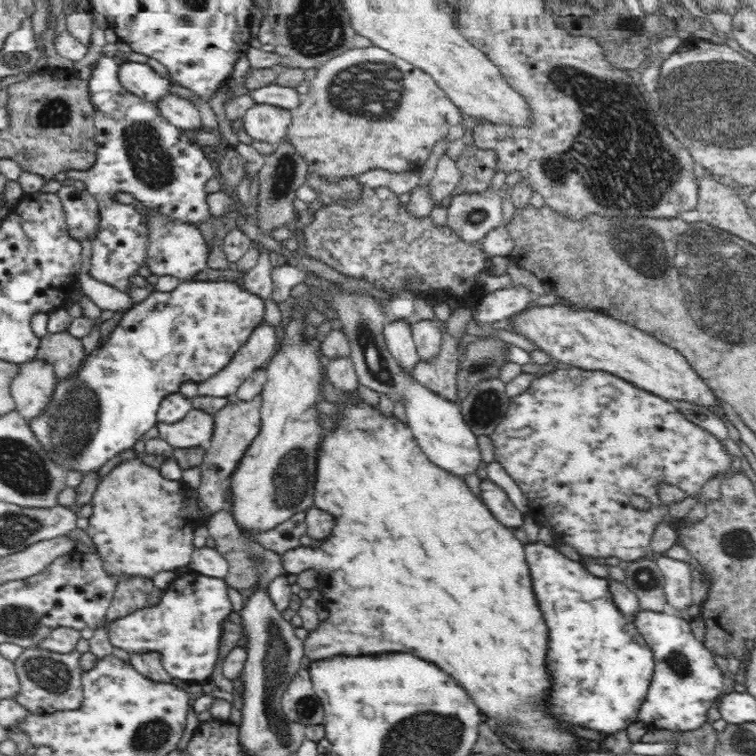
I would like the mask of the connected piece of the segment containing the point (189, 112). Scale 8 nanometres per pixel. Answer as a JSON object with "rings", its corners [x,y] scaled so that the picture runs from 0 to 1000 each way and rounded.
{"rings":[[[237,119],[222,122],[217,130],[206,135],[206,140],[224,163],[245,171],[269,169],[265,151],[257,138],[237,124]]]}

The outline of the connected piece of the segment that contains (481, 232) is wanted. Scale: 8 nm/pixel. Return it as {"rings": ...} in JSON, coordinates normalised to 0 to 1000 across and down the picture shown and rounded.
{"rings":[[[653,231],[648,250],[601,259],[593,272],[593,299],[612,319],[636,319],[646,307],[665,300],[665,271],[660,259],[669,233]]]}

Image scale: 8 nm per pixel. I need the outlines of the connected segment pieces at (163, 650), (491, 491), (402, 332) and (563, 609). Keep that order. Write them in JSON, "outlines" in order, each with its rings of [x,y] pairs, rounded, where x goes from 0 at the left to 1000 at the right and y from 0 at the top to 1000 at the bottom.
{"outlines":[[[[265,758],[241,762],[228,770],[204,804],[188,804],[139,825],[149,854],[171,865],[210,865],[213,884],[228,897],[263,906],[280,898],[291,865],[296,823],[307,810],[302,774],[292,765]]],[[[647,632],[634,640],[639,665],[664,694],[681,702],[689,701],[693,680],[672,660],[669,651]]],[[[526,422],[513,427],[507,442],[513,463],[519,467],[520,476],[524,476],[525,484],[530,487],[533,497],[545,497],[556,472],[550,467],[544,430],[537,422]]],[[[698,717],[693,722],[694,741],[700,749],[700,757],[704,759],[704,770],[706,770],[706,786],[709,791],[714,791],[714,807],[720,807],[720,817],[725,817],[725,836],[728,836],[728,849],[725,849],[725,876],[730,876],[730,886],[735,886],[735,929],[741,929],[741,939],[746,939],[746,944],[751,944],[751,950],[757,950],[757,955],[762,955],[762,960],[772,960],[780,966],[791,966],[804,975],[819,966],[828,966],[836,955],[841,955],[841,934],[847,937],[852,929],[852,907],[860,907],[860,897],[865,889],[864,865],[857,865],[857,853],[848,844],[848,839],[841,839],[841,833],[836,833],[836,828],[831,828],[831,817],[825,816],[820,806],[811,799],[810,788],[800,778],[799,765],[787,762],[779,757],[771,745],[755,741],[735,729],[733,724],[724,720],[709,717]]]]}

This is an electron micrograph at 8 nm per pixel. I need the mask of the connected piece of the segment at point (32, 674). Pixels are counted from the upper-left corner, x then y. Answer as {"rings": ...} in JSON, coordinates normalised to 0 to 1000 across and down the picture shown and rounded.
{"rings":[[[54,856],[33,857],[19,874],[25,893],[26,915],[17,923],[40,943],[63,946],[82,939],[102,939],[110,921],[110,886],[106,882],[106,864],[98,858],[90,865],[56,858]]]}

